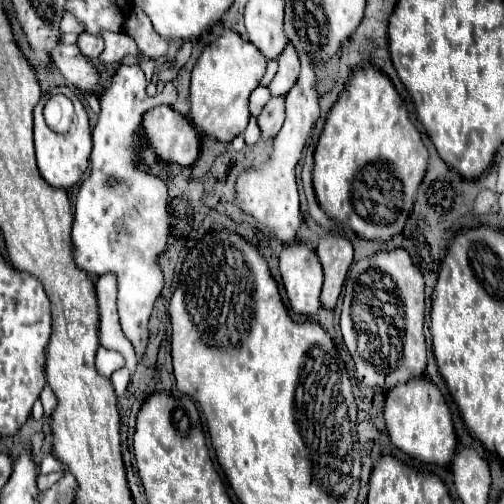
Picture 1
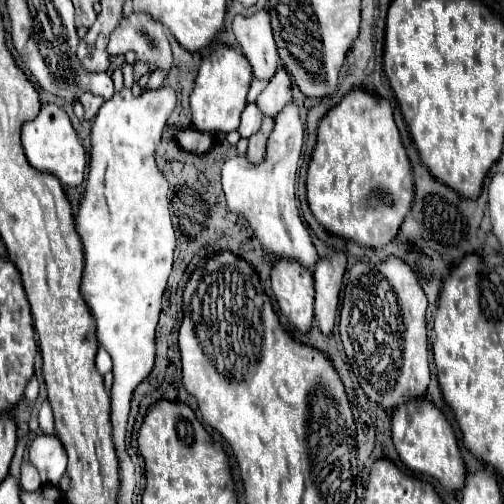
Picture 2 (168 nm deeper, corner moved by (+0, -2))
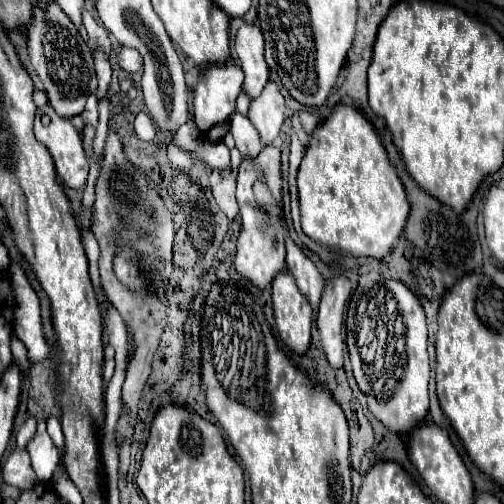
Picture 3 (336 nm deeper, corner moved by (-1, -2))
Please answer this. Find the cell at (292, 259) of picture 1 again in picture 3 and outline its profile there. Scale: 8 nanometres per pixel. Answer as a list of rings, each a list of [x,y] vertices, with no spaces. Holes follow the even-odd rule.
[[[288,271],[272,281],[272,309],[280,339],[294,353],[304,355],[310,347],[312,309]]]

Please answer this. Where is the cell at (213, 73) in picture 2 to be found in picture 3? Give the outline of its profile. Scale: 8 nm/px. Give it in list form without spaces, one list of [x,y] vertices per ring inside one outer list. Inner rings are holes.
[[[210,65],[194,91],[194,121],[202,133],[226,121],[242,91],[244,73],[236,65]]]

